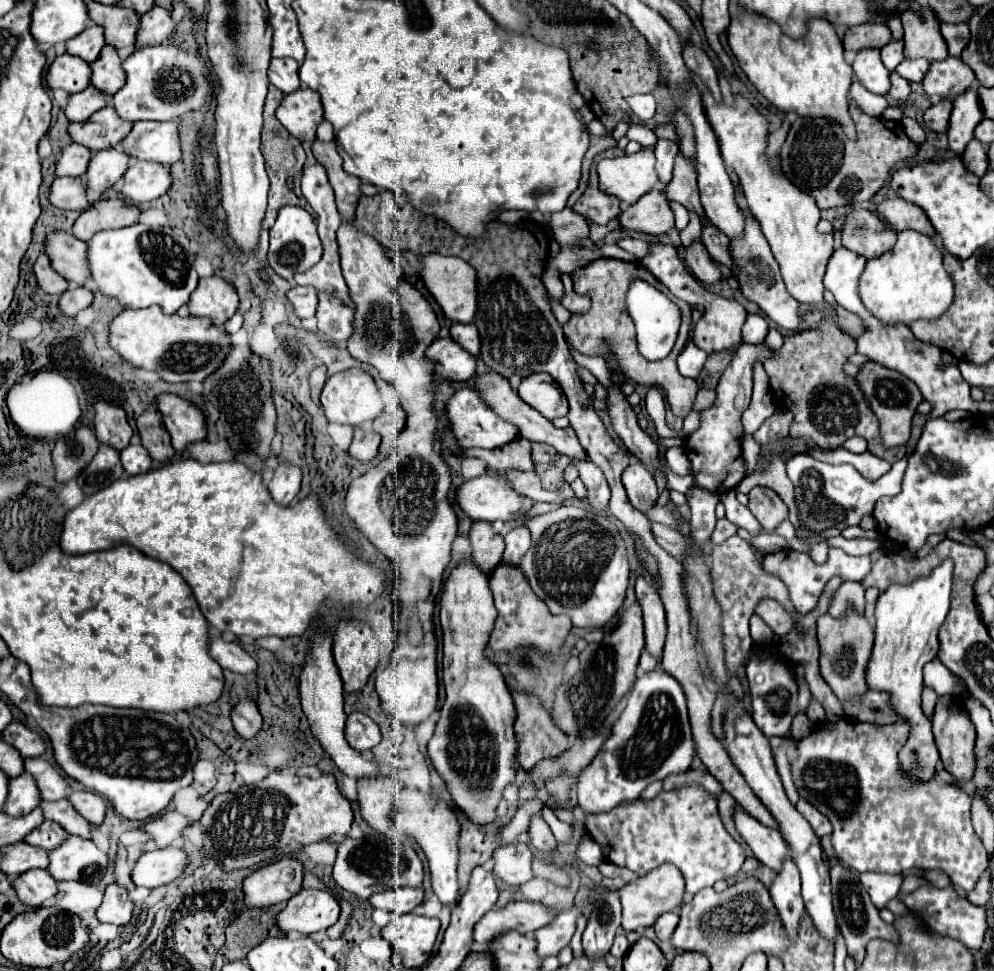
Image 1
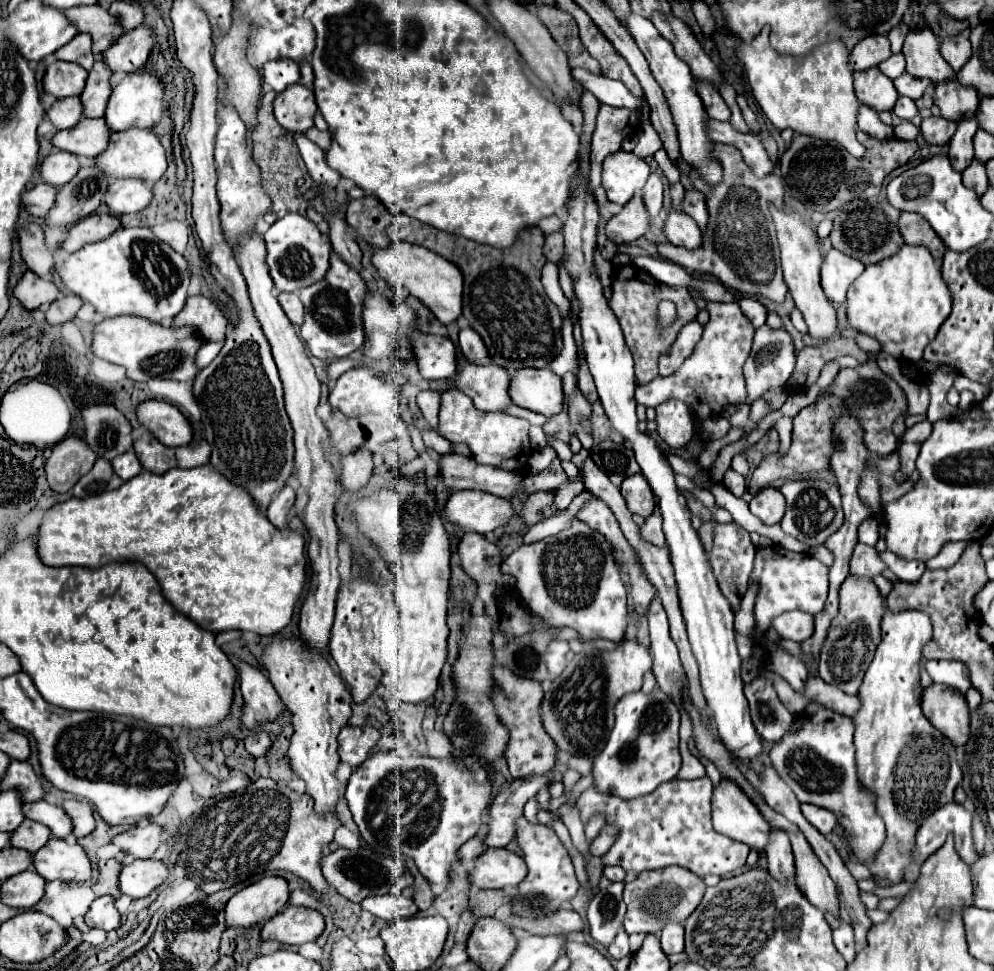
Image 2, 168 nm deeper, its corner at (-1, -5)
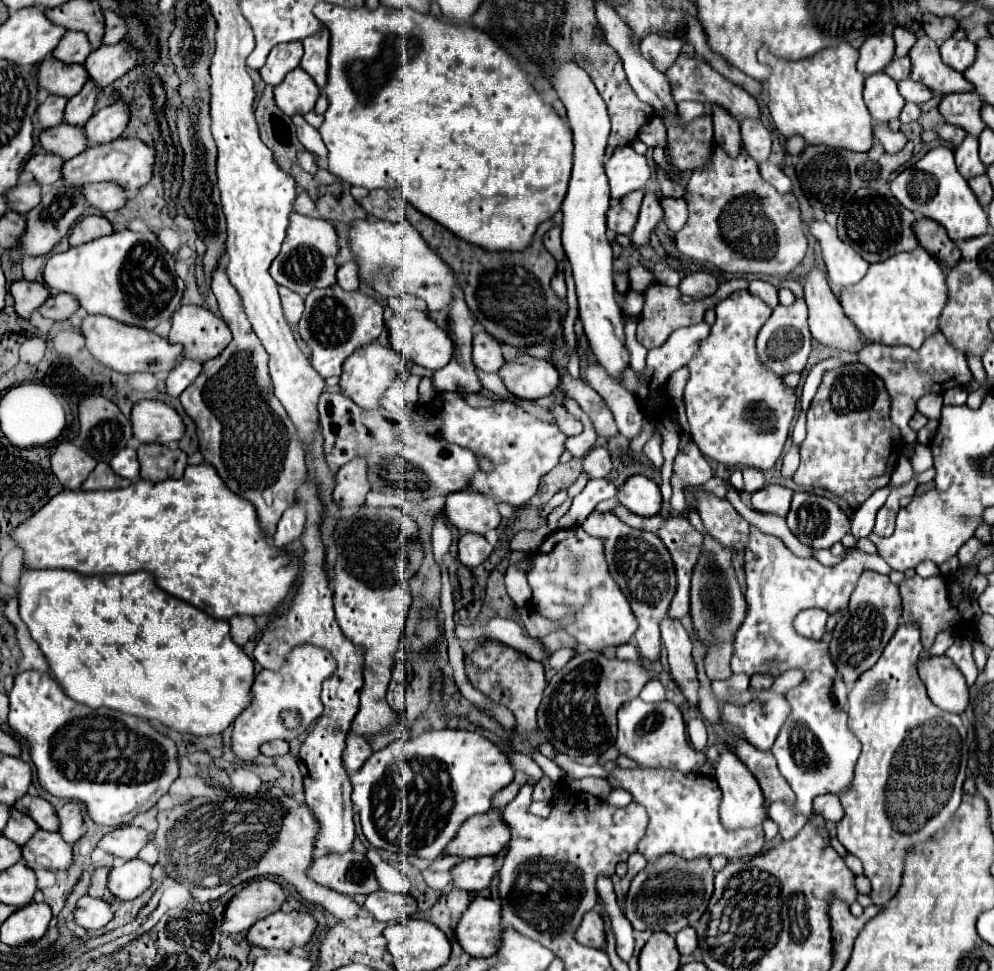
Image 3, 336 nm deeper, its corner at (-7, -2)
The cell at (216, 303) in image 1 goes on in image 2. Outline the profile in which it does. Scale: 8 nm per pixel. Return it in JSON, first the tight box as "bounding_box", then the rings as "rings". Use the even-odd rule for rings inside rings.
{"bounding_box":[174,295,226,341],"rings":[[[204,295],[188,297],[184,309],[174,317],[174,327],[196,327],[204,341],[224,341],[226,325],[218,305]]]}

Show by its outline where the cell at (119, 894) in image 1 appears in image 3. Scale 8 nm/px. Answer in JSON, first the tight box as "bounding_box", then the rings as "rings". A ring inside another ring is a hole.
{"bounding_box":[74,896,114,930],"rings":[[[82,896],[76,910],[74,910],[74,920],[76,924],[84,926],[86,930],[90,928],[102,928],[114,918],[114,912],[110,904],[102,898],[92,898],[92,896]]]}

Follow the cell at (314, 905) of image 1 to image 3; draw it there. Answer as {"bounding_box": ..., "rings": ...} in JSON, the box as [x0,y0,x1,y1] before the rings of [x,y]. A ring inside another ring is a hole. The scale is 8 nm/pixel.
{"bounding_box":[248,912,316,950],"rings":[[[274,912],[268,918],[254,924],[248,930],[252,946],[290,950],[294,946],[306,946],[316,930],[316,920],[308,912]]]}

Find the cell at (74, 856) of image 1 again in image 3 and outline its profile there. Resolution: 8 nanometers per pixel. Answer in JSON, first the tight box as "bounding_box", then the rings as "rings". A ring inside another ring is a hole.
{"bounding_box":[22,830,74,870],"rings":[[[38,830],[30,844],[22,846],[24,860],[32,870],[68,870],[74,862],[72,844],[64,842],[58,832]]]}

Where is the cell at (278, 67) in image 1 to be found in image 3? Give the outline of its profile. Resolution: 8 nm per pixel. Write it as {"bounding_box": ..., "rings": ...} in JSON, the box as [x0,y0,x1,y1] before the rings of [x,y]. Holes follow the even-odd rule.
{"bounding_box":[260,42,302,86],"rings":[[[290,42],[290,44],[278,44],[266,60],[266,64],[260,68],[260,76],[266,84],[278,86],[288,72],[300,66],[302,58],[302,42]]]}

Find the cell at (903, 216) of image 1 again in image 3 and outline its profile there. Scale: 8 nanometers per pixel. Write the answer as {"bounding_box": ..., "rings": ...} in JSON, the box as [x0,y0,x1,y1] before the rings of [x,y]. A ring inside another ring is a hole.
{"bounding_box":[914,218,960,268],"rings":[[[928,218],[916,220],[914,234],[916,234],[920,246],[926,252],[930,252],[936,260],[940,260],[946,268],[952,268],[960,260],[960,250],[948,238],[946,230],[942,226],[938,226],[934,220],[928,220]]]}

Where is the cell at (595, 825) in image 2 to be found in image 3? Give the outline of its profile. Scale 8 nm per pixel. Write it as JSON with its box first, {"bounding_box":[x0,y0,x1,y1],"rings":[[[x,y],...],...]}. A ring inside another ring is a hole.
{"bounding_box":[606,790,632,808],"rings":[[[612,790],[610,794],[608,794],[608,798],[606,798],[606,802],[608,804],[612,804],[612,806],[618,806],[618,808],[624,808],[624,806],[628,806],[630,802],[632,802],[632,796],[628,794],[628,792],[624,792],[624,790]]]}

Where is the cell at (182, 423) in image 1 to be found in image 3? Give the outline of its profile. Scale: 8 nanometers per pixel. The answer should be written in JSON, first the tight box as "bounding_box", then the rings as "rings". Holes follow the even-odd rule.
{"bounding_box":[132,400,186,442],"rings":[[[140,400],[132,410],[134,436],[140,442],[178,442],[186,434],[186,424],[180,414],[160,400]]]}

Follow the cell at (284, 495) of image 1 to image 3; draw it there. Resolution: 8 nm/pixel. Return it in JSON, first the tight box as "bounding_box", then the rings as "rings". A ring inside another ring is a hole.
{"bounding_box":[274,502,306,548],"rings":[[[294,502],[280,518],[278,530],[274,534],[274,544],[278,548],[290,544],[294,538],[298,538],[304,532],[304,522],[306,522],[306,508],[302,502]]]}

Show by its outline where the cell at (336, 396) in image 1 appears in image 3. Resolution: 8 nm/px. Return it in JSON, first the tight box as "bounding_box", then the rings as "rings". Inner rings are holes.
{"bounding_box":[340,344,404,408],"rings":[[[366,344],[358,348],[350,358],[346,358],[342,376],[340,376],[340,390],[350,400],[354,400],[360,408],[378,408],[384,392],[394,384],[394,380],[402,374],[404,360],[392,348],[384,348],[380,344]]]}

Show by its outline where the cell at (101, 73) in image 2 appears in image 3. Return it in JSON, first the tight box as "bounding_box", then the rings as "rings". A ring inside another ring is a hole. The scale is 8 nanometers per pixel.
{"bounding_box":[66,80,100,126],"rings":[[[88,80],[86,86],[68,100],[66,106],[66,124],[78,124],[84,126],[92,114],[94,114],[94,106],[96,106],[96,98],[98,98],[100,86],[94,80]]]}

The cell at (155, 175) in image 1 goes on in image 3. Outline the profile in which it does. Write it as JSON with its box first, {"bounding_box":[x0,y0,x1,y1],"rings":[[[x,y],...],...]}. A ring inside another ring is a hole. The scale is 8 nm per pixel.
{"bounding_box":[84,182,128,212],"rings":[[[98,182],[84,188],[90,204],[102,212],[122,210],[128,204],[128,192],[116,182]]]}

